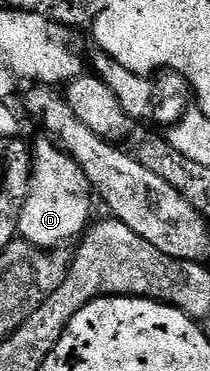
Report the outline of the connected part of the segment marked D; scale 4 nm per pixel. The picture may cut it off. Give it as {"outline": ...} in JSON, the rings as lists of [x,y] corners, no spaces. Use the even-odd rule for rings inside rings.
{"outline":[[[45,140],[32,145],[30,190],[18,216],[18,237],[38,249],[53,251],[69,246],[69,241],[77,242],[87,232],[92,190],[80,163],[53,140]]]}

